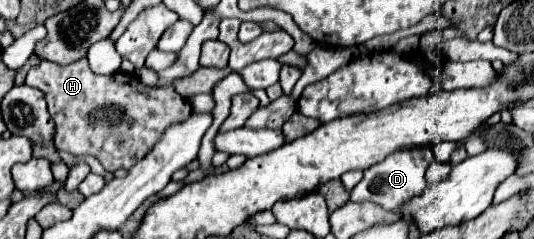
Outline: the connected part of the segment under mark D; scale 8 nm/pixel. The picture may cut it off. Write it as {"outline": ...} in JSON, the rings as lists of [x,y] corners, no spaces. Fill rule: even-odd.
{"outline":[[[412,148],[412,150],[394,152],[380,164],[364,170],[364,178],[360,180],[360,184],[352,188],[350,200],[352,202],[368,200],[382,206],[384,210],[398,210],[400,204],[408,202],[412,196],[420,196],[420,192],[426,188],[424,172],[430,162],[434,162],[434,154],[430,148]]]}

